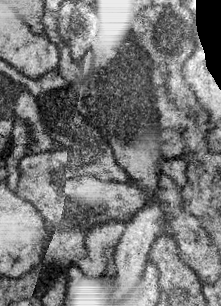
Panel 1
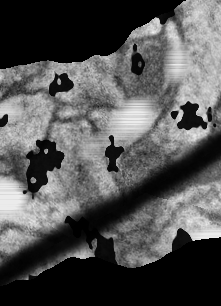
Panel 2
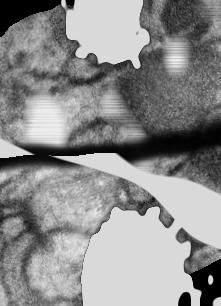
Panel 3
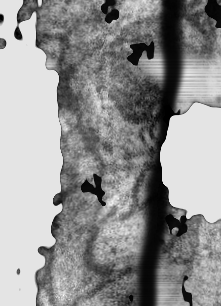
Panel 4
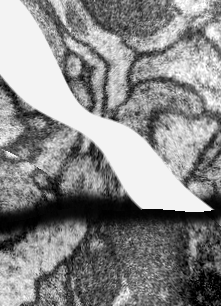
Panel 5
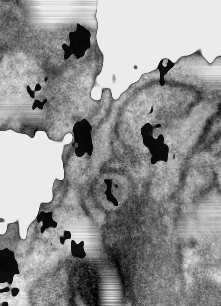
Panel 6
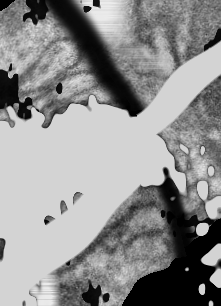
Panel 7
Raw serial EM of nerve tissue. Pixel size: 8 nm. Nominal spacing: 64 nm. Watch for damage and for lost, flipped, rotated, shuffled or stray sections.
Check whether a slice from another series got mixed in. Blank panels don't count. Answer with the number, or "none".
4

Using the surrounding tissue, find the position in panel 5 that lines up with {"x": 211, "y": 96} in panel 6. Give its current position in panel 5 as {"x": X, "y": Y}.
{"x": 215, "y": 109}

